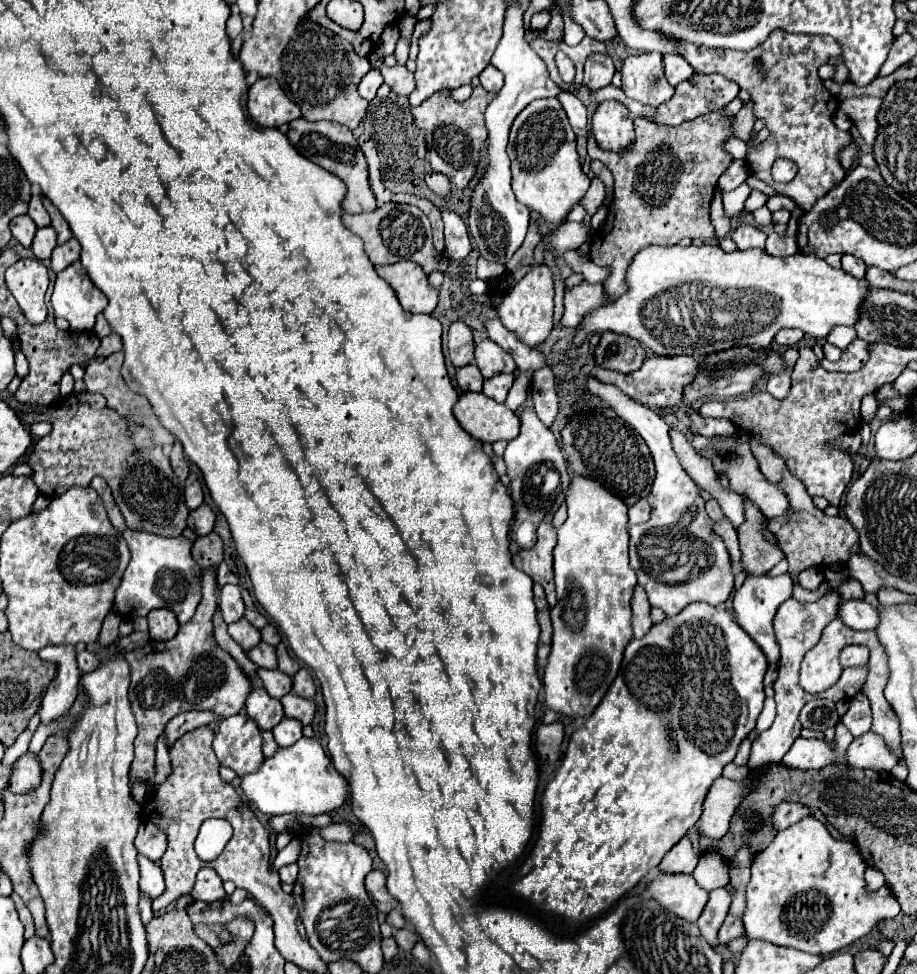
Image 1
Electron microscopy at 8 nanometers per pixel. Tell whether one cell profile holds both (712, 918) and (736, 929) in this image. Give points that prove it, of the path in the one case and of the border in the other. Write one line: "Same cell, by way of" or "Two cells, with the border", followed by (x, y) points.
Two cells, with the border (720, 947), (717, 939), (718, 932), (721, 928), (721, 925), (724, 923), (726, 916), (728, 915)

